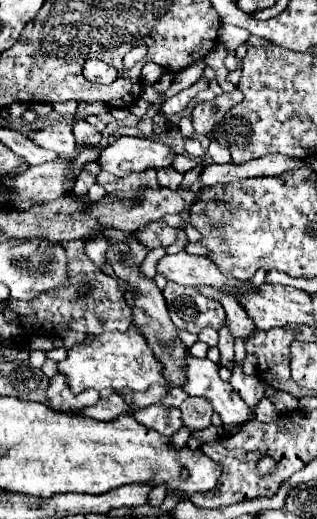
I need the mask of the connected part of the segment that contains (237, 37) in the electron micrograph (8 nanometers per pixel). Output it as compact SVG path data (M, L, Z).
M222 25L220 27L220 39L222 43L228 47L228 51L236 49L240 43L244 43L250 37L250 33L246 29L238 29L232 25Z

